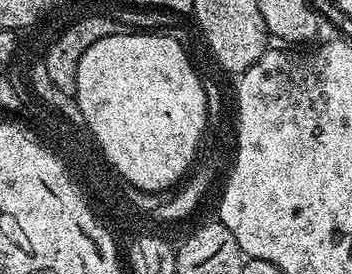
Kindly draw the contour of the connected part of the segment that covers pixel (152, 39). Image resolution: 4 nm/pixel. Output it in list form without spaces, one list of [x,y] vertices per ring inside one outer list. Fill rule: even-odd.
[[[108,33],[97,45],[89,45],[85,49],[85,57],[81,57],[81,65],[77,65],[77,87],[76,101],[80,105],[81,113],[84,114],[85,121],[89,121],[90,128],[94,129],[98,139],[103,139],[105,154],[111,155],[113,164],[117,167],[122,177],[132,181],[132,187],[163,187],[171,179],[176,179],[180,172],[184,171],[184,166],[191,158],[194,150],[194,139],[198,138],[199,126],[201,126],[201,116],[203,108],[209,105],[209,93],[199,91],[199,87],[204,80],[195,74],[195,63],[189,55],[183,60],[183,53],[187,50],[182,42],[174,39],[171,35],[161,35],[165,33],[129,33],[133,35],[115,35]]]

